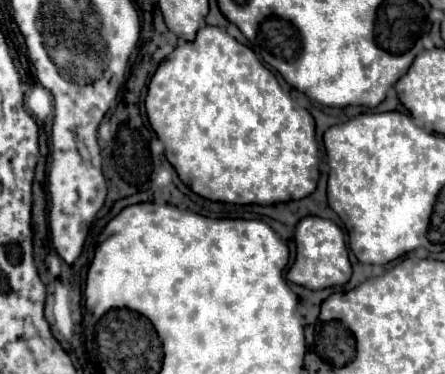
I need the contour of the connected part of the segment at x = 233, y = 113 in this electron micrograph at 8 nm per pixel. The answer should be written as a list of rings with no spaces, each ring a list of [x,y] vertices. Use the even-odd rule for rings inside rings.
[[[202,27],[196,35],[194,41],[184,41],[180,43],[170,55],[168,59],[164,59],[160,63],[160,67],[156,69],[154,77],[150,79],[148,85],[148,95],[146,95],[146,115],[148,121],[152,125],[152,129],[156,131],[158,139],[164,143],[166,147],[166,159],[170,161],[170,165],[174,168],[176,177],[183,184],[189,187],[196,195],[210,201],[220,201],[220,203],[229,203],[234,205],[274,205],[282,202],[294,201],[308,197],[312,191],[317,188],[318,181],[322,173],[318,168],[319,148],[316,147],[316,133],[314,133],[314,117],[300,105],[296,105],[290,95],[286,95],[280,87],[280,83],[276,81],[276,77],[258,61],[258,57],[254,55],[254,51],[242,43],[238,43],[232,35],[228,35],[224,29],[220,27]]]

